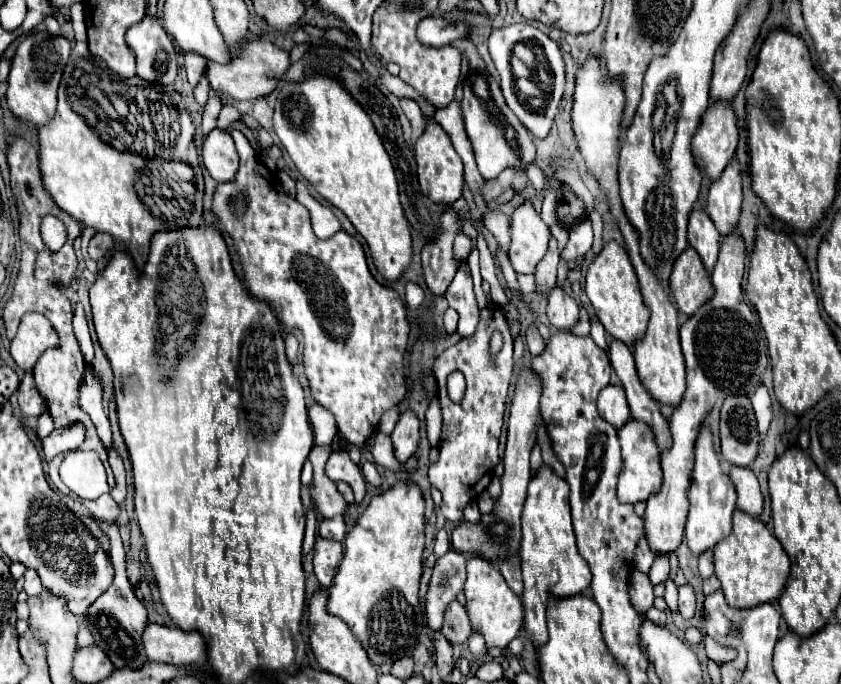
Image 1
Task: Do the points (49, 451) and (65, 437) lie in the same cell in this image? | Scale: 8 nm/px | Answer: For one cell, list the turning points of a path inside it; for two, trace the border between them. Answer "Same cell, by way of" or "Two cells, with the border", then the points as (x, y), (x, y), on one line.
Same cell, by way of (58, 447)

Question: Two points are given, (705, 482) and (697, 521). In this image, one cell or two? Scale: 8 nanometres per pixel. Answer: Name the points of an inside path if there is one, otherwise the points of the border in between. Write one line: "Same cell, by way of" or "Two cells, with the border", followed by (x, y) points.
Same cell, by way of (703, 502)

